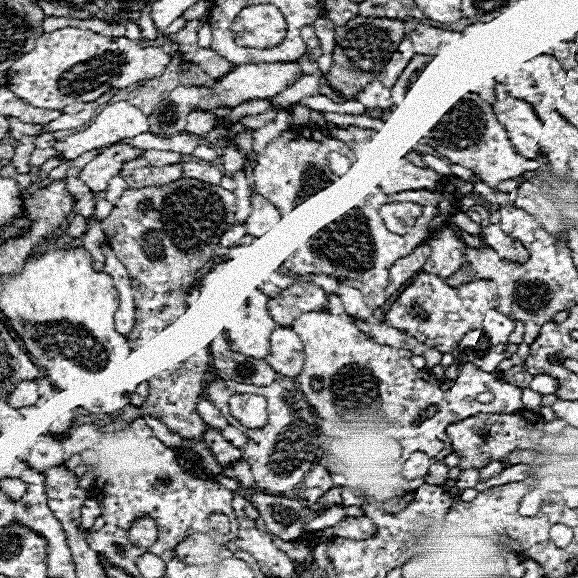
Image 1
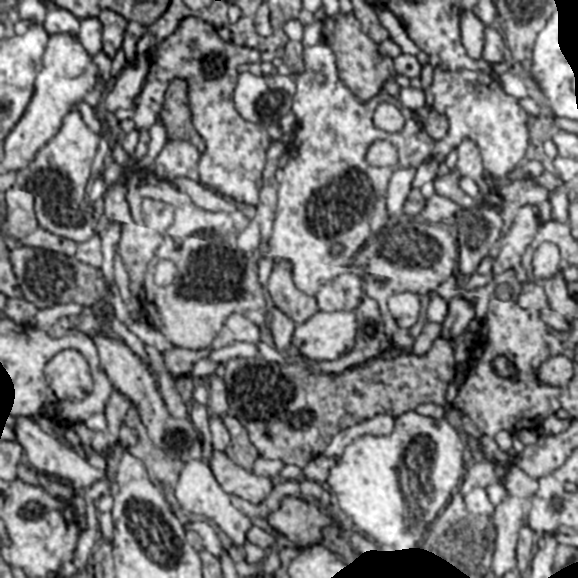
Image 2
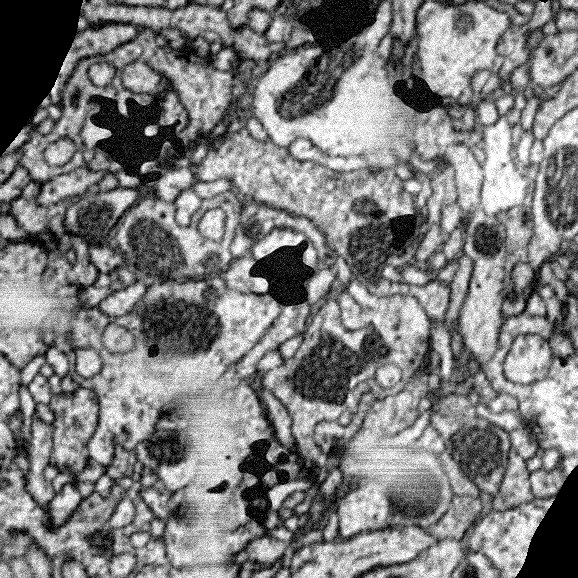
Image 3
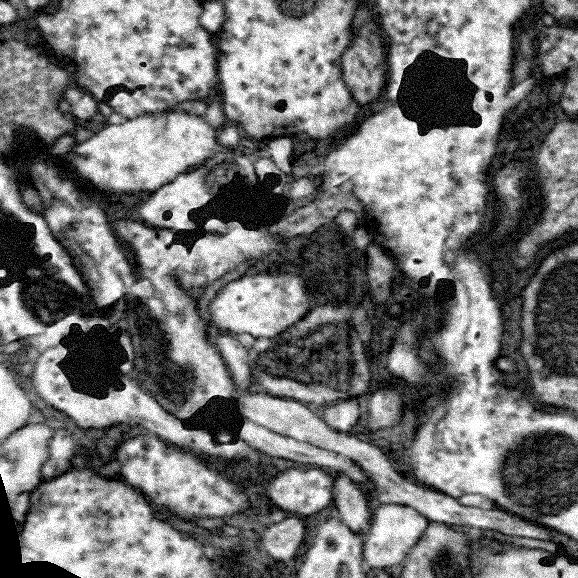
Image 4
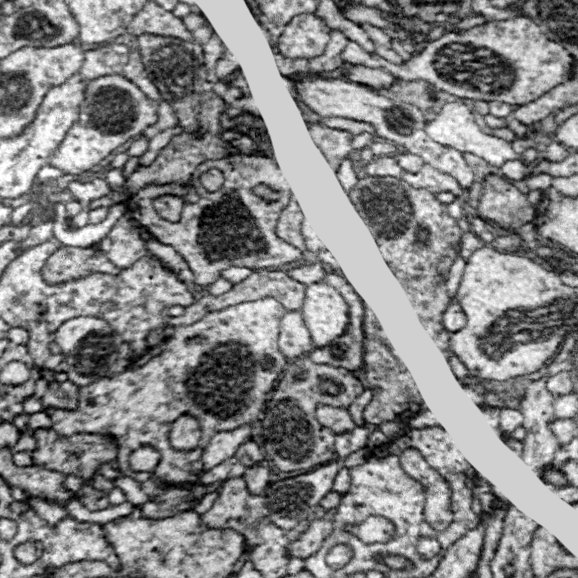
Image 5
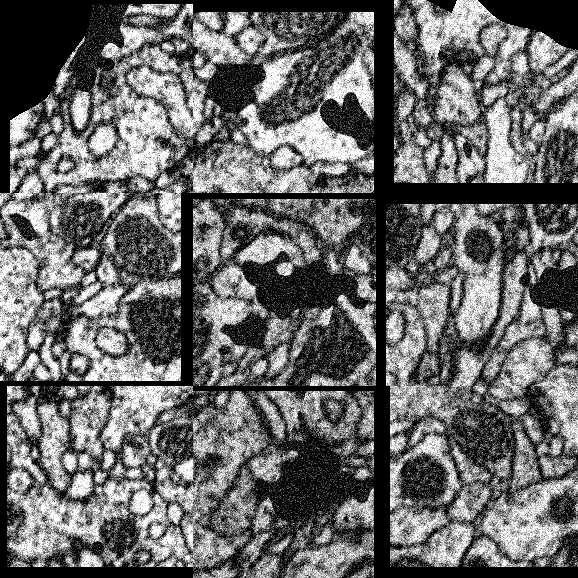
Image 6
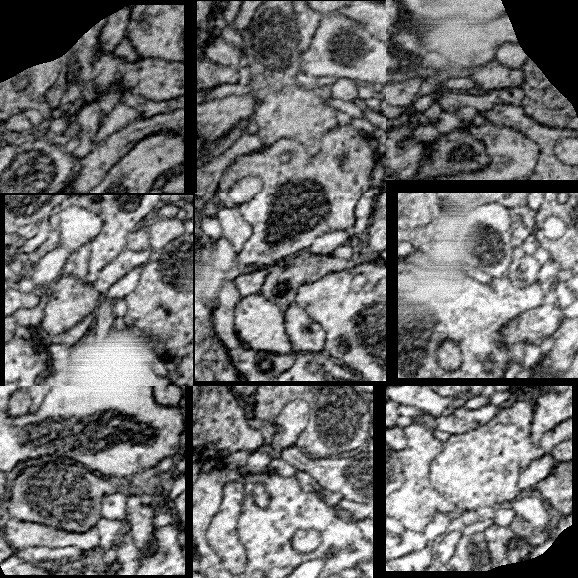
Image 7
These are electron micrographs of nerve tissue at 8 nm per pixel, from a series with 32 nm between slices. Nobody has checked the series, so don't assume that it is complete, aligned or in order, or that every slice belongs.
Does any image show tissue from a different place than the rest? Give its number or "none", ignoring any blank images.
4

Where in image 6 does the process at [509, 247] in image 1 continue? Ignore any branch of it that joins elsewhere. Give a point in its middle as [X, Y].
[234, 512]

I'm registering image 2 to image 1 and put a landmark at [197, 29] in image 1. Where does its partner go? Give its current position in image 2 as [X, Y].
[90, 433]

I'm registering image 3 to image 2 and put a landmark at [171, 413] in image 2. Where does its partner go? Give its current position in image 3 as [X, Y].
[474, 266]

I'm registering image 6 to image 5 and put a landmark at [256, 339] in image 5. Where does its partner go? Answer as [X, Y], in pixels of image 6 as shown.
[220, 318]

